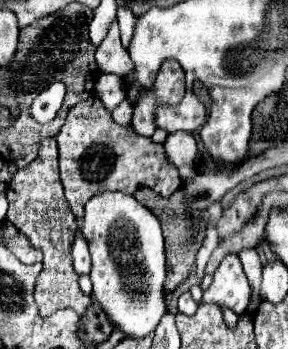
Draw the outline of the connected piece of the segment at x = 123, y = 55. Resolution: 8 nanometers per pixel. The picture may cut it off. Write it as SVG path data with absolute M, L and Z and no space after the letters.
M116 22L110 26L108 36L98 46L96 62L102 72L114 72L122 78L128 78L134 74L134 64L128 56L128 50L120 44L120 32L118 32Z

